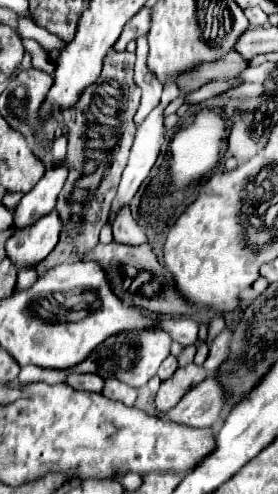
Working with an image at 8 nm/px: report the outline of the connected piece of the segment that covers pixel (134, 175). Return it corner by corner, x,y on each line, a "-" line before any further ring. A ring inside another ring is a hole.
169,81
167,85
164,86
160,104
158,104
158,106
156,106
156,108
148,114
148,118
146,118
146,120
138,126
136,140
134,140
134,146
132,146
132,150
130,150
130,160
128,160
128,166
126,166
126,170
124,170
124,174
122,174
122,182
120,182
118,194
116,194
114,202
112,202
112,214
110,214
110,218
108,218
108,224
112,224
112,222
114,222
114,218
116,218
116,214
118,214
118,210
120,210
120,208
124,208
124,206
128,206
128,204
130,204
130,200
132,200
132,196
138,192
140,184
148,178
148,174
150,174
150,170
152,170
152,166
154,166
154,162
156,162
156,158
158,158
158,154
160,154
160,146
162,146
162,142
164,142
162,110
167,107
171,100
176,99
178,96
178,86
175,85
174,82

